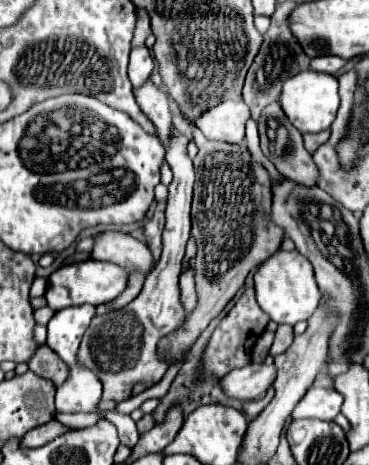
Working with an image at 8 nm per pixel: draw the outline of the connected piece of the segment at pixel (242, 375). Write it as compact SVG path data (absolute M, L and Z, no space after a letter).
M247 364L243 368L231 370L219 380L221 390L227 398L237 400L257 400L275 380L275 366L265 364Z

